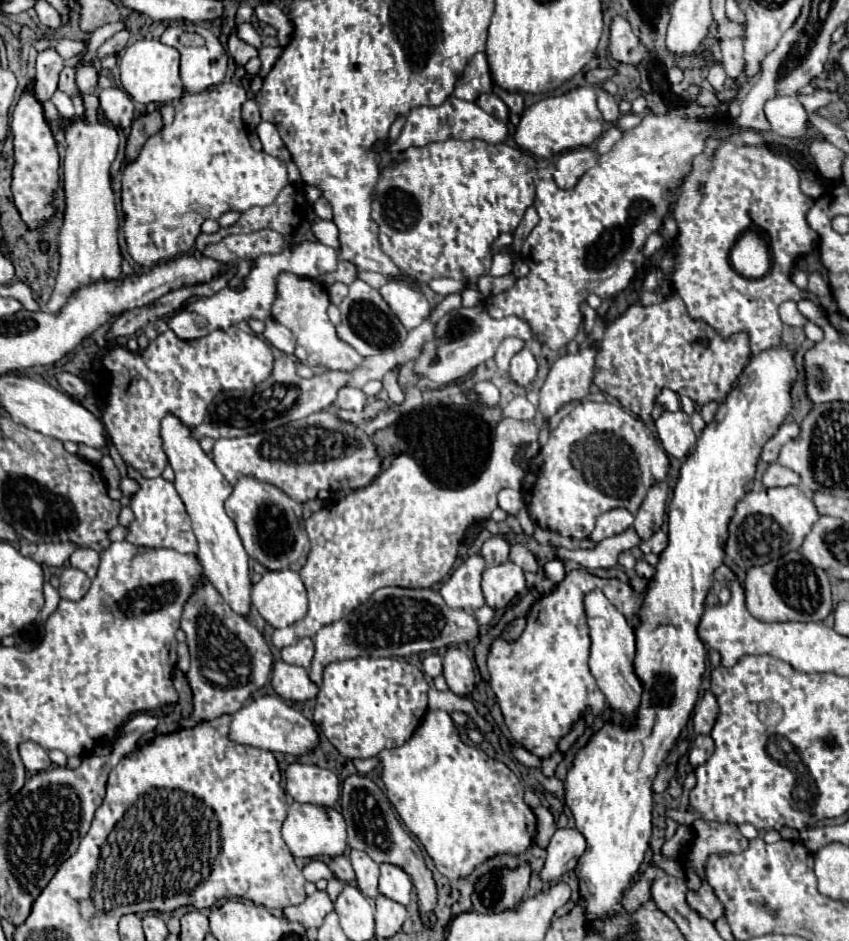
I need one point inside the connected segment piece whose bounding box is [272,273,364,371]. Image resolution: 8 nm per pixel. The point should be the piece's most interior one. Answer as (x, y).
(302, 305)

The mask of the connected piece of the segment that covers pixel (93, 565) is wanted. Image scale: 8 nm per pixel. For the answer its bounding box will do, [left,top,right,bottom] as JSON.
[70,549,100,579]

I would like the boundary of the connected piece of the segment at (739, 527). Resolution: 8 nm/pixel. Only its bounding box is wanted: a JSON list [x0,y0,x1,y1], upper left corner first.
[726,485,820,571]

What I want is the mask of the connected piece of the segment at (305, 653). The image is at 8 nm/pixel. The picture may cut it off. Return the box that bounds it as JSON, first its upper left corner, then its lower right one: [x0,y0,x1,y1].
[282,639,314,669]

